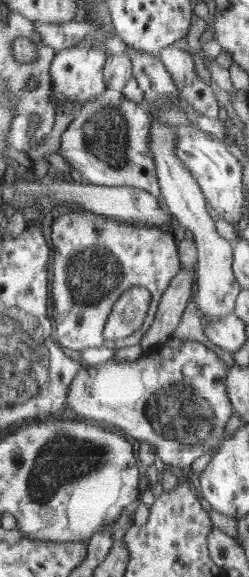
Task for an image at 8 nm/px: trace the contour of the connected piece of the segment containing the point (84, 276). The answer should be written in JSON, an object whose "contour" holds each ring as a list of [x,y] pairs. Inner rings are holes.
{"contour":[[[83,210],[77,213],[66,213],[56,220],[52,242],[54,242],[54,290],[51,291],[51,316],[57,322],[55,336],[58,337],[59,344],[80,353],[86,348],[102,348],[102,346],[124,348],[124,346],[134,346],[140,343],[157,317],[162,296],[169,289],[173,278],[183,269],[179,246],[176,246],[174,236],[164,232],[162,228],[110,220],[101,214]],[[134,286],[146,288],[152,293],[152,302],[145,321],[129,337],[109,341],[104,336],[104,329],[113,311],[113,306],[124,292]]]}

